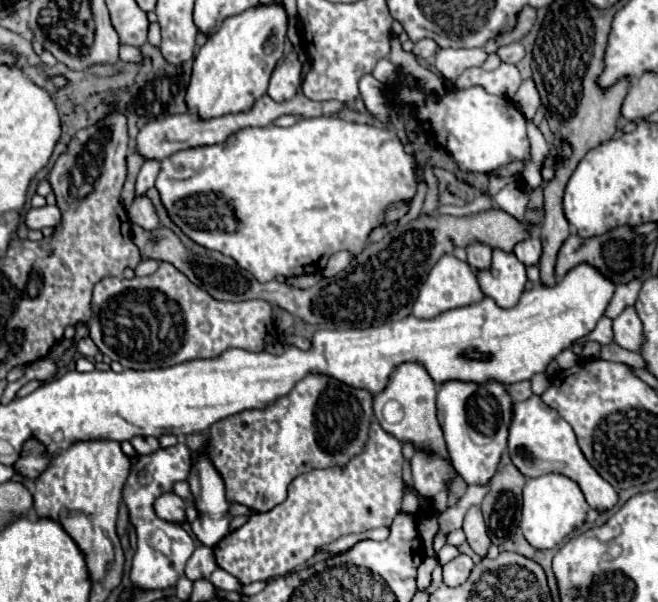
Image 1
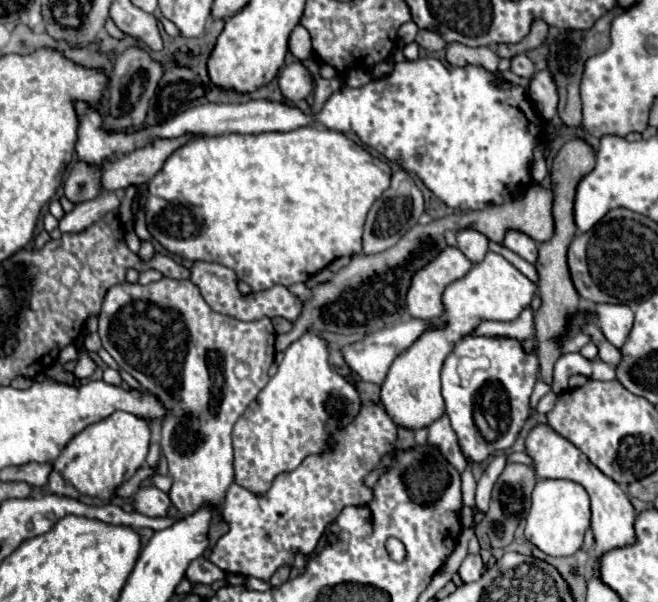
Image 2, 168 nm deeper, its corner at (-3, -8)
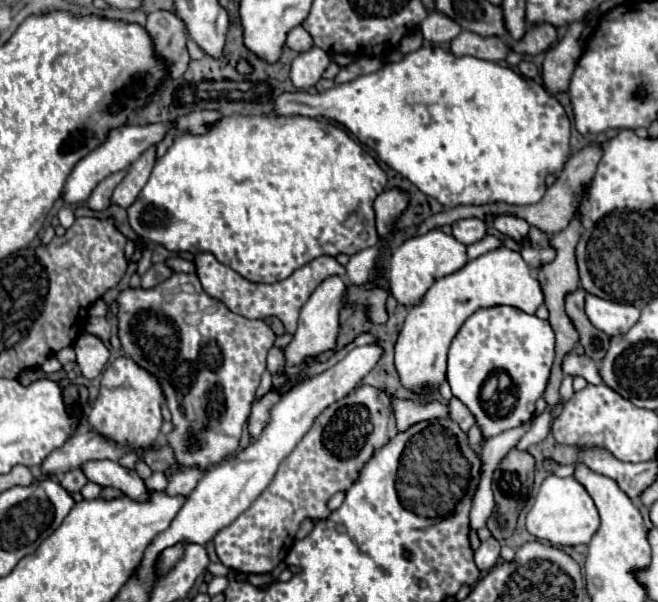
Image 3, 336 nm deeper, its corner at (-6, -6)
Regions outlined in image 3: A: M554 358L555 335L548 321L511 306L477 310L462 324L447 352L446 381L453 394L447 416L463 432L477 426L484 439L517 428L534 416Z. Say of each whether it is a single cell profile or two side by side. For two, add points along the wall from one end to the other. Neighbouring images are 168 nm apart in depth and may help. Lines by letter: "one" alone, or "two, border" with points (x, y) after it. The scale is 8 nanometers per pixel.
A: two, border (453, 397), (466, 408), (473, 418), (475, 425)

